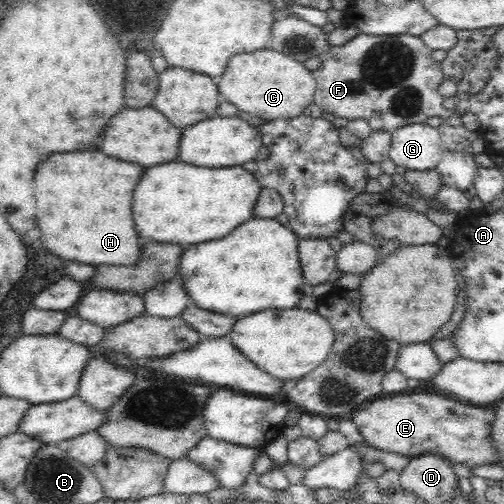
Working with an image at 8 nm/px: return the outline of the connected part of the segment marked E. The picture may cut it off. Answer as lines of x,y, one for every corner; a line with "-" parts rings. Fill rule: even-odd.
403,392
381,395
350,414
352,424
360,431
367,446
372,448
410,458
431,452
469,468
499,464
499,452
489,439
490,426
496,418
494,410
470,406
437,392

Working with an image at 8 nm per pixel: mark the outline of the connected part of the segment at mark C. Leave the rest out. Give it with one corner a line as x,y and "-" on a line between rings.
271,48
231,56
224,72
217,78
220,97
244,111
263,118
293,119
303,114
304,108
313,104
316,81
310,70
283,52

